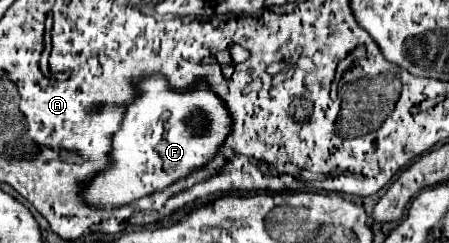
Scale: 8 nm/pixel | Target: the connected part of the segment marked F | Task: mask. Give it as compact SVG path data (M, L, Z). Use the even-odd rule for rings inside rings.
M148 73L132 83L138 93L126 105L120 129L112 133L110 163L106 169L90 177L80 189L80 197L94 209L118 209L146 195L164 191L178 179L188 177L196 169L208 165L232 133L232 113L222 97L212 91L208 81L196 81L188 91L176 91L164 73ZM204 113L210 119L210 133L194 137L186 125L188 117Z

